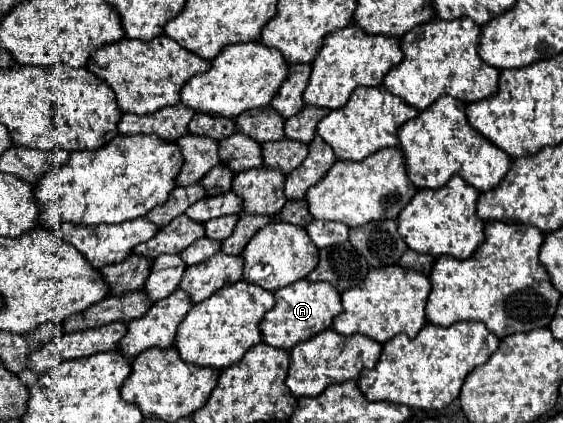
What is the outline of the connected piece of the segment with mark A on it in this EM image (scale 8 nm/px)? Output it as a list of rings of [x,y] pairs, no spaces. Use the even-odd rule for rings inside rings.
[[[300,279],[288,287],[282,287],[274,293],[276,305],[262,317],[260,321],[260,333],[262,341],[272,347],[280,349],[292,349],[296,343],[310,339],[312,335],[328,329],[332,325],[332,319],[342,311],[340,305],[340,293],[326,283],[310,283],[308,279]]]

